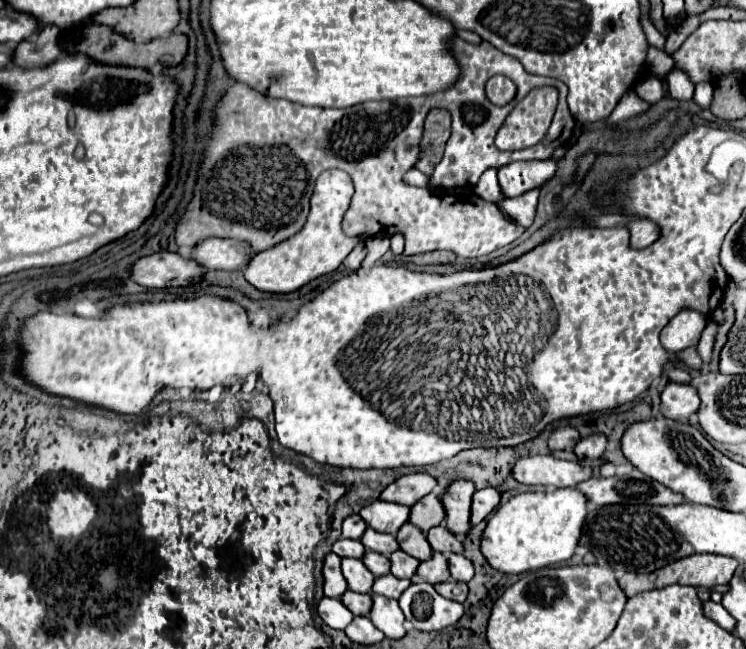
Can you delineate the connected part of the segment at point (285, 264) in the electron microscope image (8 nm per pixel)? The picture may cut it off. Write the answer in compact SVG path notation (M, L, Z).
M340 170L322 172L322 176L318 176L314 184L310 212L304 230L268 250L254 254L254 258L244 270L244 278L262 292L278 294L278 292L294 292L304 284L308 284L310 280L334 272L359 241L358 237L348 237L340 228L344 212L350 206L352 192L354 184L346 172Z

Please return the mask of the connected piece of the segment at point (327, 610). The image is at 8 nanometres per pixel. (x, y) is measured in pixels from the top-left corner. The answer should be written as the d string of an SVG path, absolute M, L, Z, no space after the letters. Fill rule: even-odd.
M326 596L318 604L318 614L330 628L336 630L344 630L354 618L354 614L338 598L326 598Z

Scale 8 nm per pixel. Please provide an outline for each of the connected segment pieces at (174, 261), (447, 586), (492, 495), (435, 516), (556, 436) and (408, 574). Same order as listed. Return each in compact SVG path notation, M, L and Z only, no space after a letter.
M154 252L142 256L134 260L130 268L130 280L144 288L188 286L200 280L200 274L200 266L194 260L172 252Z
M448 580L442 584L434 584L436 592L442 594L448 600L456 600L456 602L464 602L466 594L468 594L468 586L464 582L456 582L456 580Z
M484 488L484 490L476 490L474 498L472 498L472 524L482 522L500 502L500 492L496 488Z
M428 494L424 496L424 500L418 500L412 508L410 508L410 518L408 518L414 526L418 526L422 532L428 532L430 528L438 526L444 520L444 508L440 502L440 494Z
M562 426L552 432L552 436L548 440L548 448L550 450L566 450L566 448L574 448L576 442L578 442L578 430L572 426Z
M396 550L396 552L392 552L392 556L390 556L390 564L392 564L390 572L392 572L396 578L412 578L420 562L418 562L416 558L408 556L406 552Z

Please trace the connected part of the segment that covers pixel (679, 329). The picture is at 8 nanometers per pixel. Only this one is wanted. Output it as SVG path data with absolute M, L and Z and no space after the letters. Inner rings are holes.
M688 310L680 312L668 322L668 326L664 326L660 334L660 342L670 352L678 352L688 346L696 346L702 330L708 324L710 324L710 318L704 320L704 316L700 316L698 312L688 312Z

